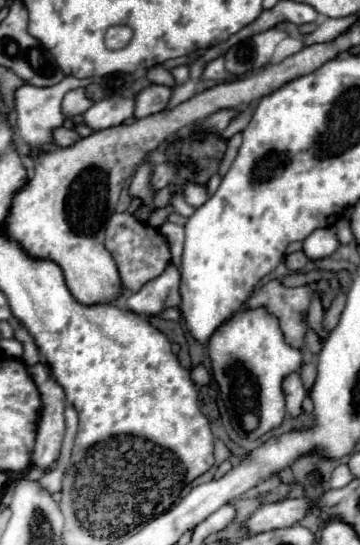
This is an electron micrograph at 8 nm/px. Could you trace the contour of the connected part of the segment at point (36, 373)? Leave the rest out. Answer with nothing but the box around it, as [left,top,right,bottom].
[28,363,66,471]

